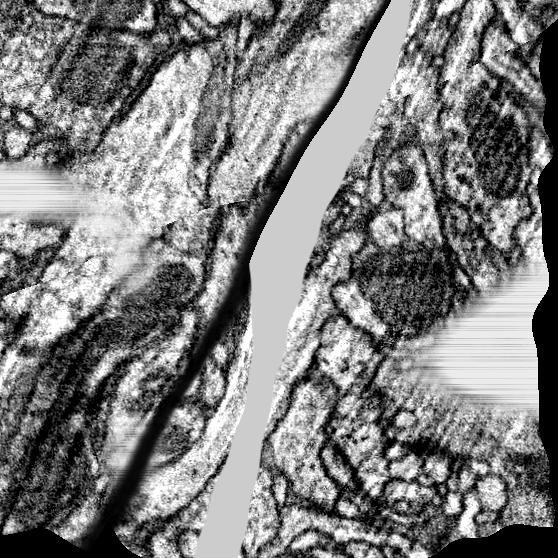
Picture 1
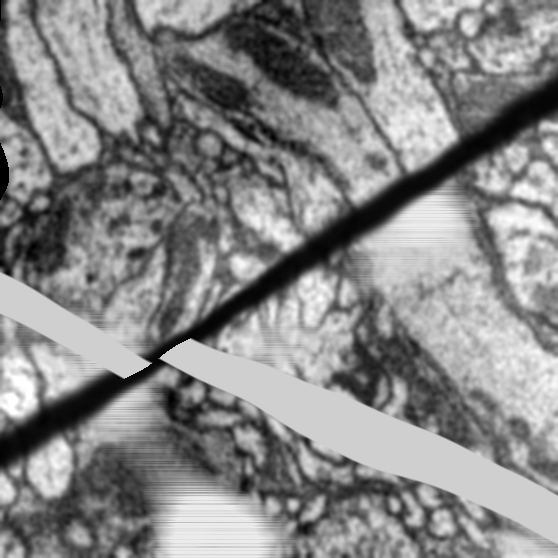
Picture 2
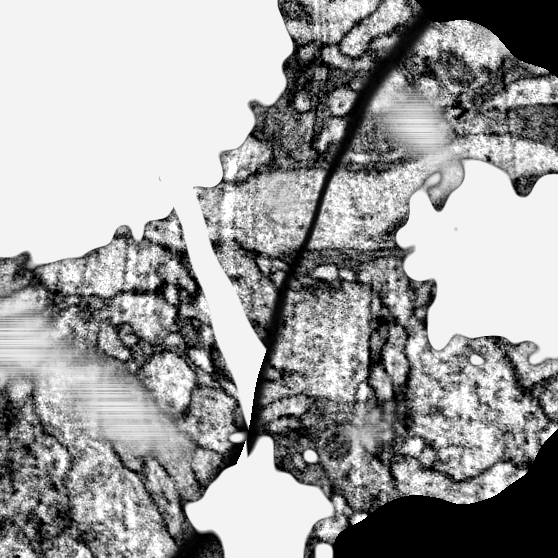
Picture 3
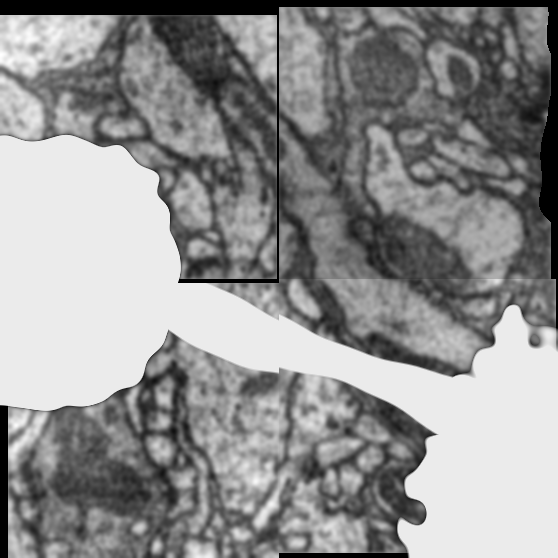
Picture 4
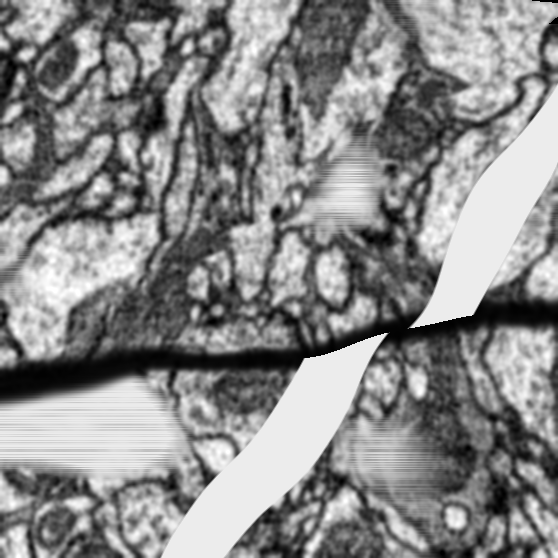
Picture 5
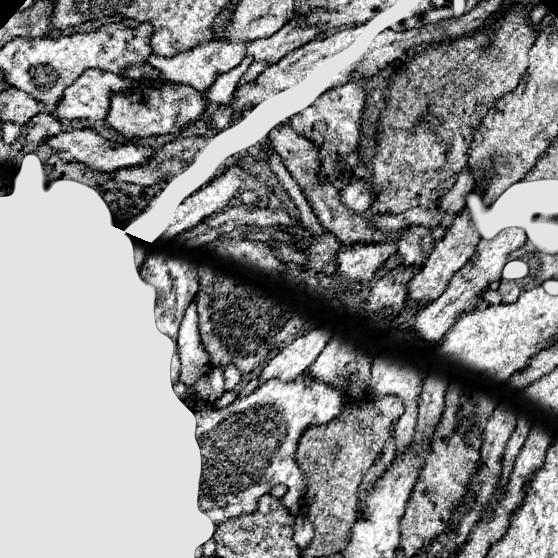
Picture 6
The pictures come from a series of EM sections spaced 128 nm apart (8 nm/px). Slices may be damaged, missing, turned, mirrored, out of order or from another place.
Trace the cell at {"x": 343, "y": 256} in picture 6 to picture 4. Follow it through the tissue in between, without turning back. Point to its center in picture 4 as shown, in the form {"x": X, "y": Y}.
{"x": 191, "y": 200}

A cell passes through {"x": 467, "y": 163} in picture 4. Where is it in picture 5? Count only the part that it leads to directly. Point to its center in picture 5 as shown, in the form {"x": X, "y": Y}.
{"x": 75, "y": 173}

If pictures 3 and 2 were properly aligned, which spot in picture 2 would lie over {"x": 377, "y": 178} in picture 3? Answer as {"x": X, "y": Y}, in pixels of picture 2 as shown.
{"x": 487, "y": 297}

